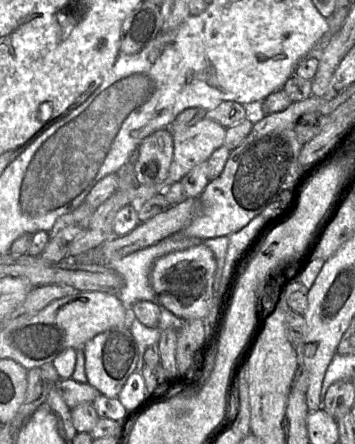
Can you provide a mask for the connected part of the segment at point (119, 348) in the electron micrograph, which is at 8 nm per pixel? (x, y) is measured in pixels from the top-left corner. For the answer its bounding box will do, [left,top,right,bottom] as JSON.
[83,326,138,398]

